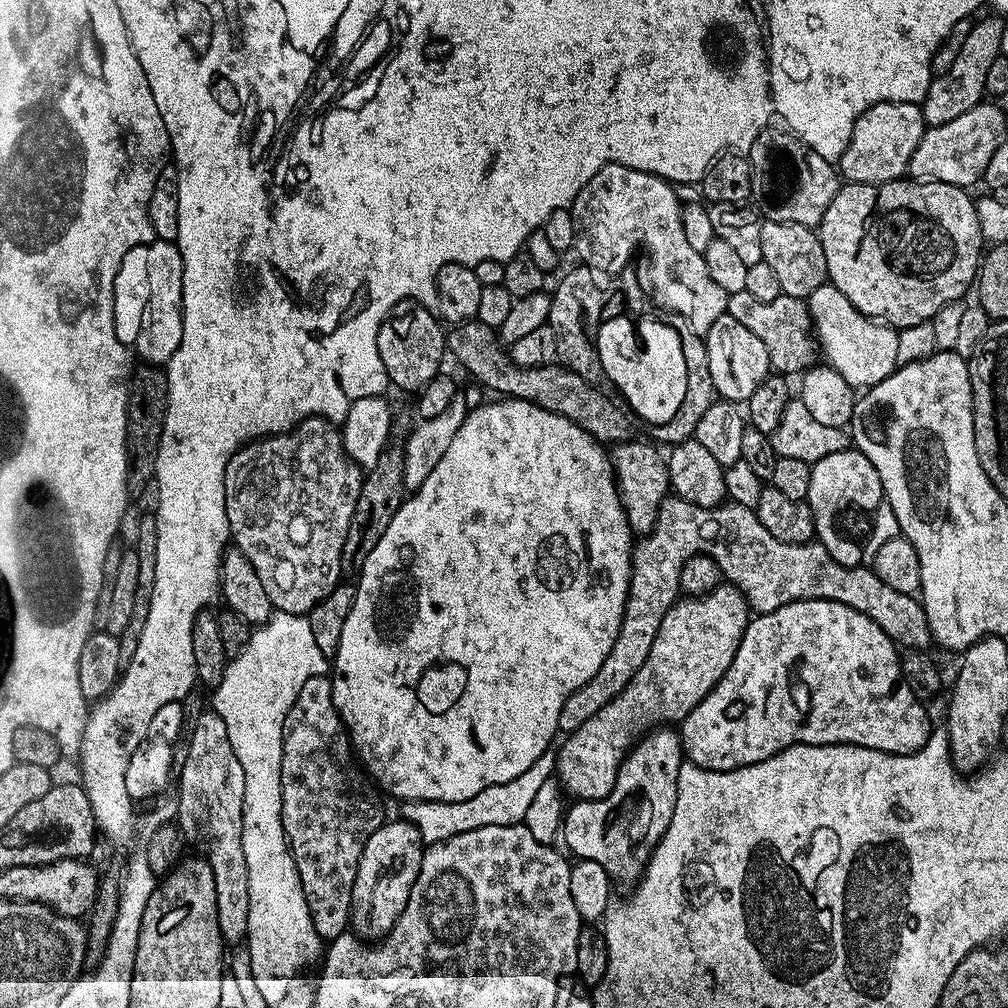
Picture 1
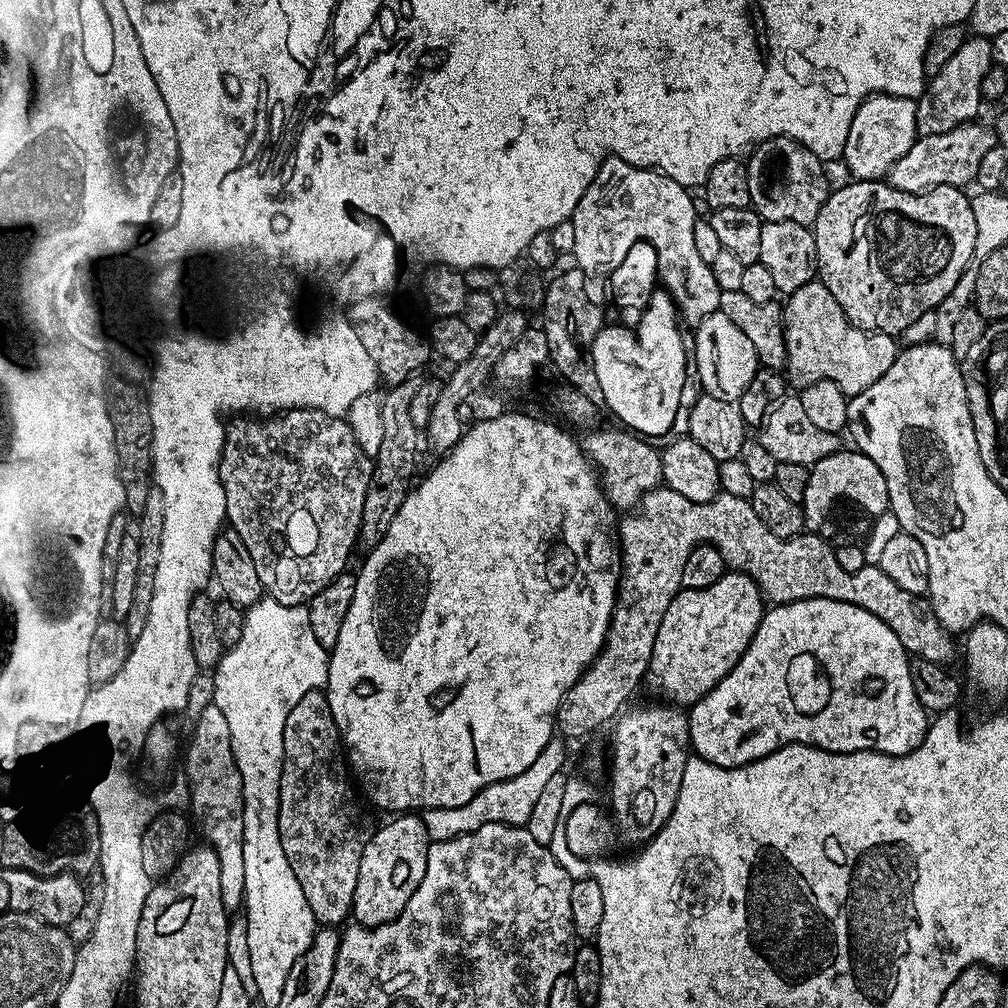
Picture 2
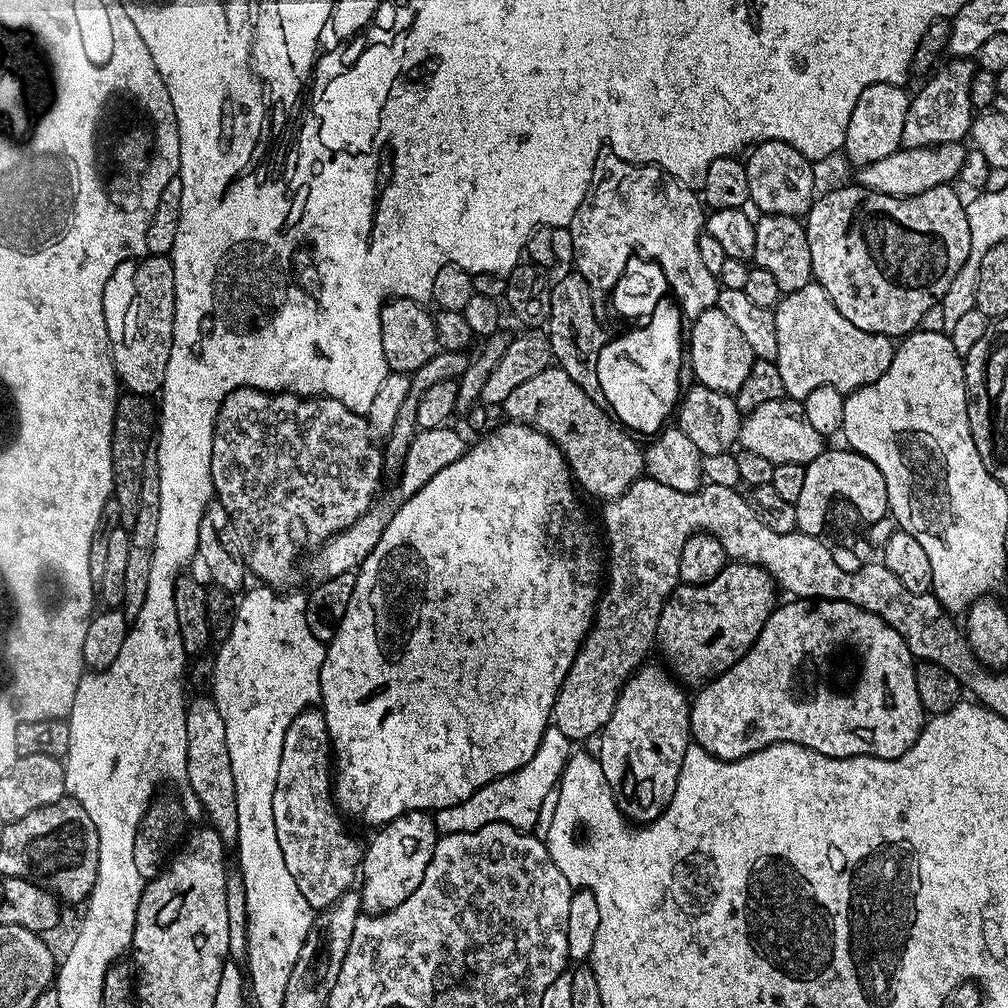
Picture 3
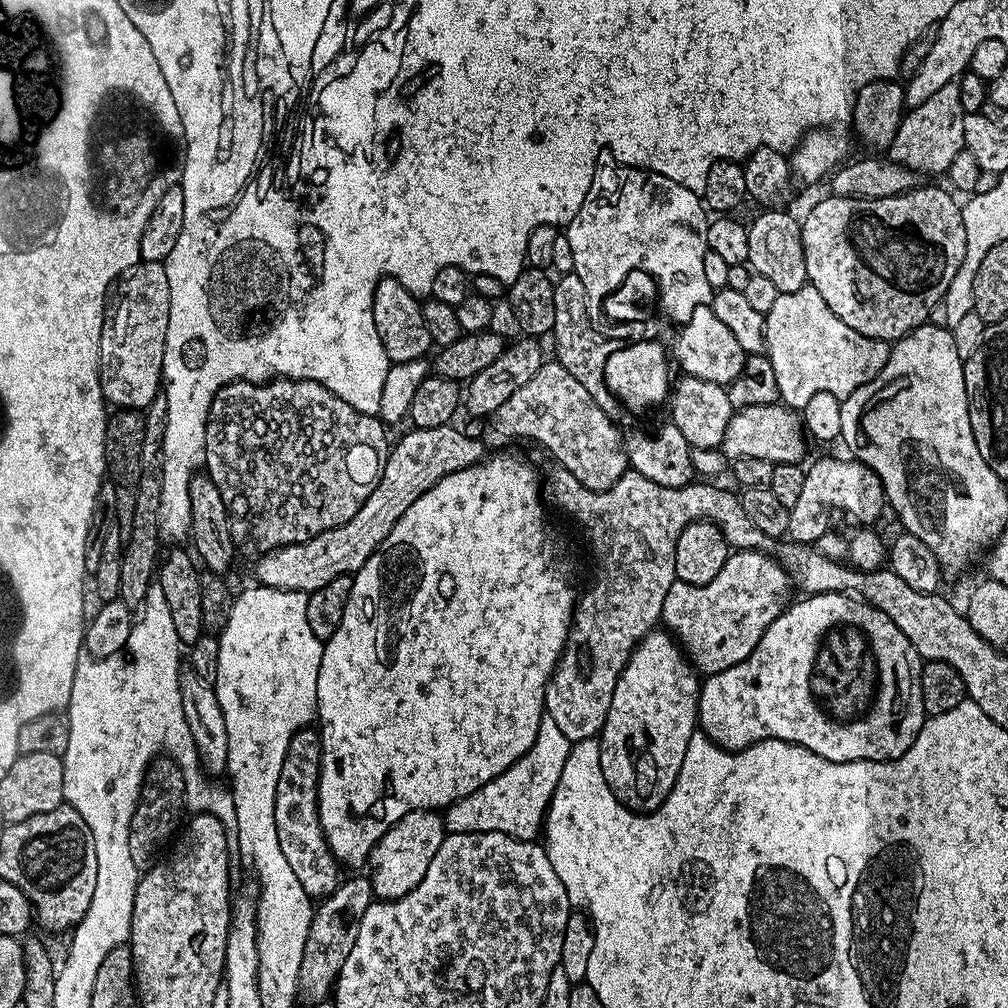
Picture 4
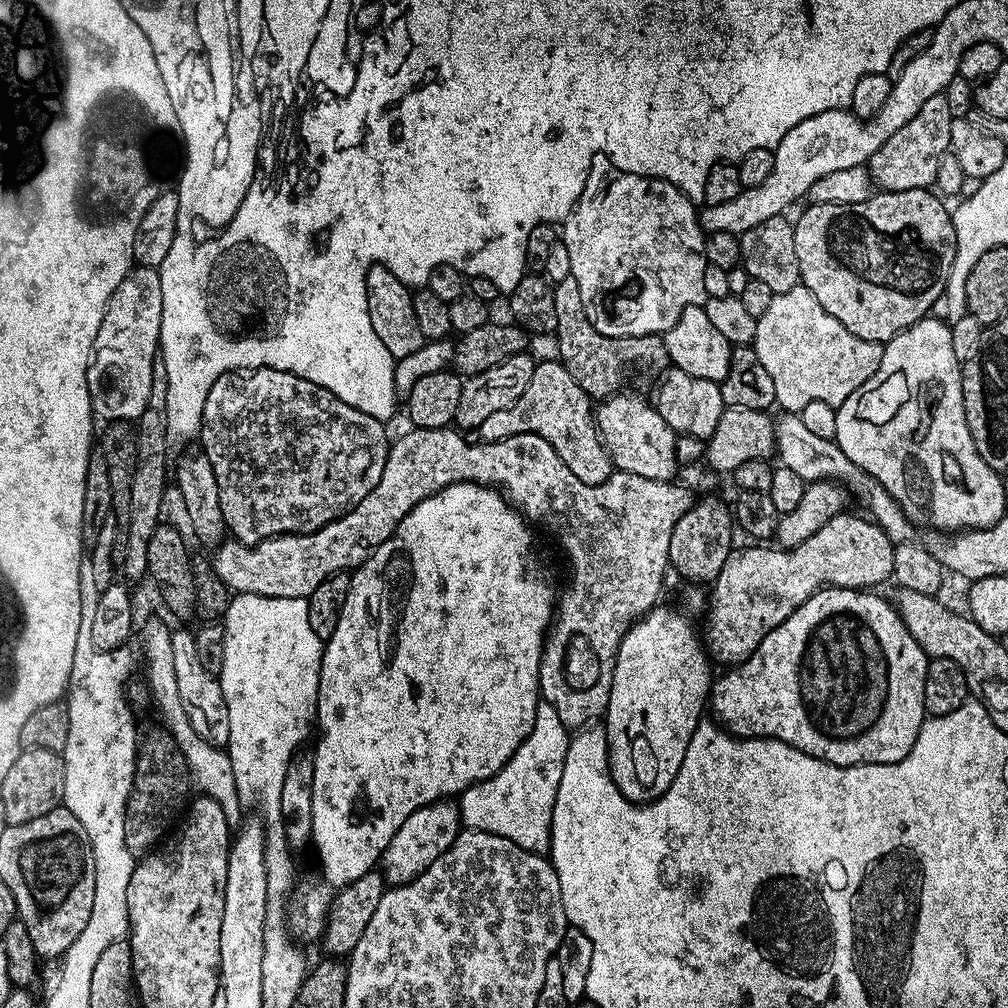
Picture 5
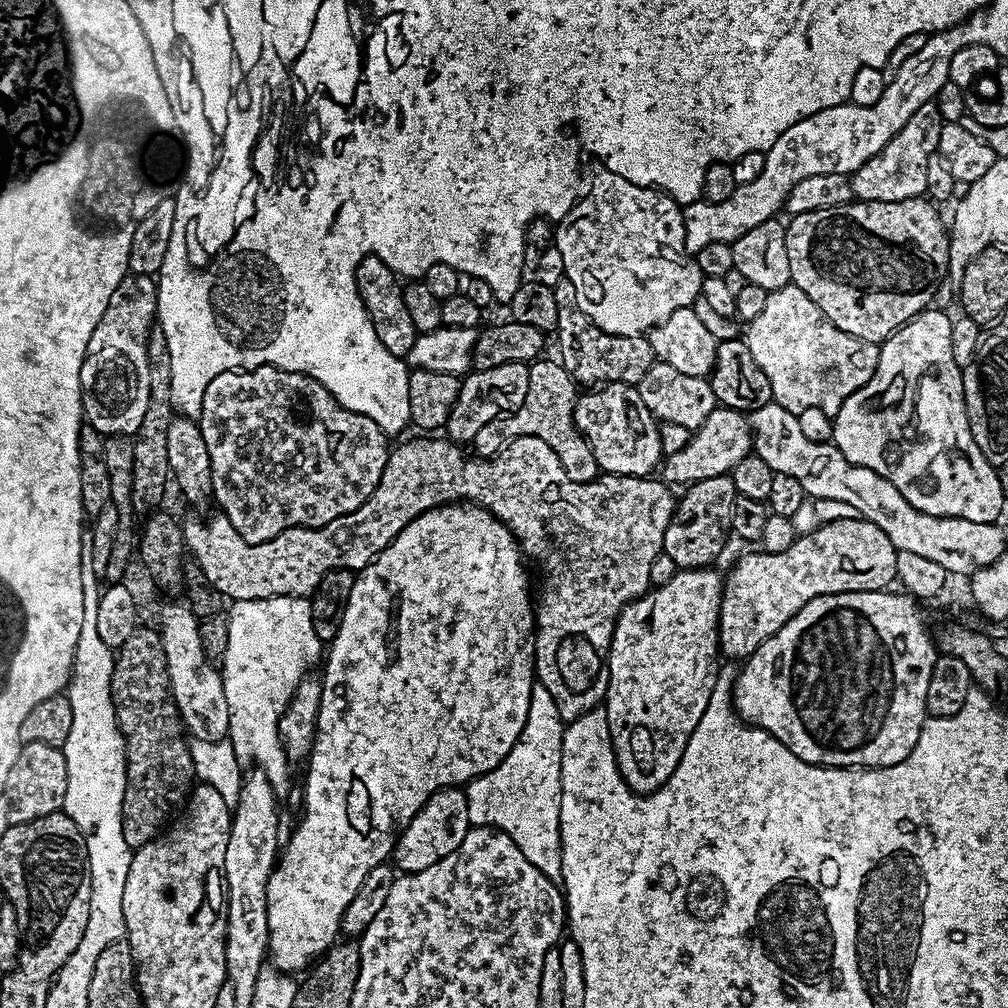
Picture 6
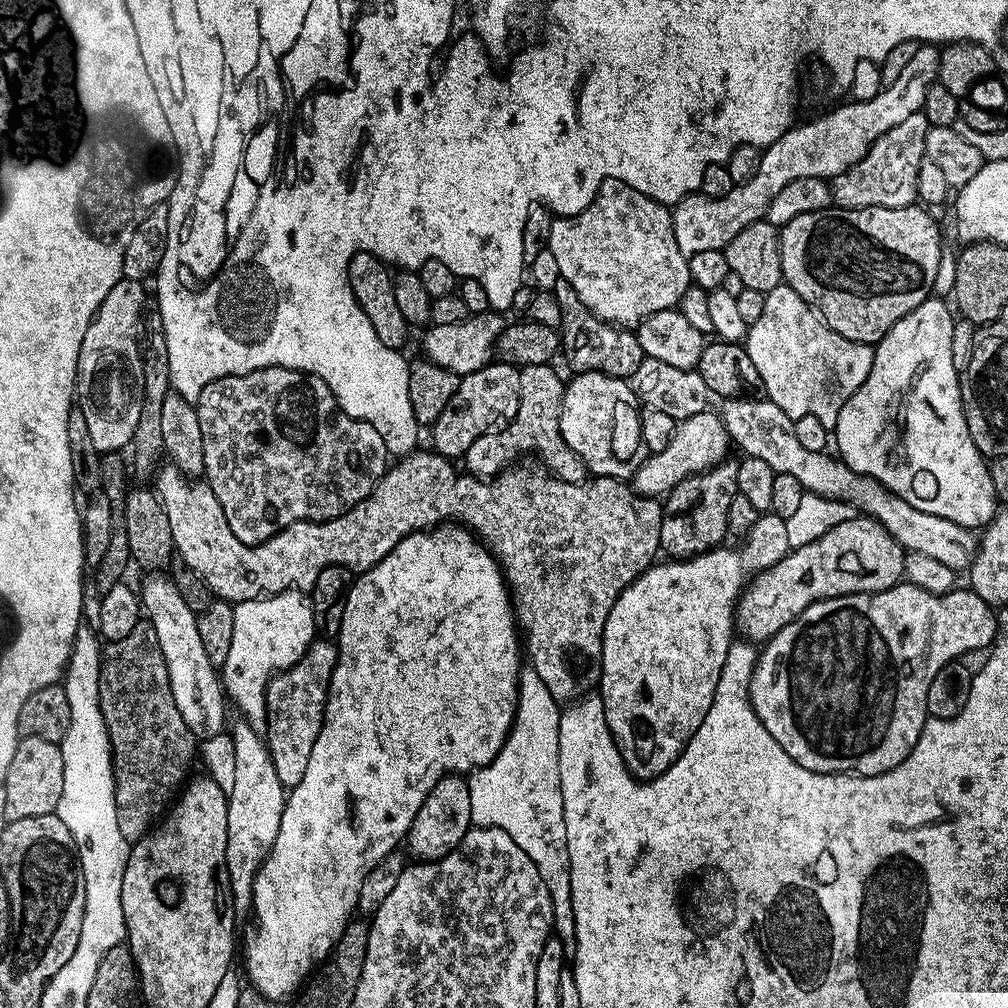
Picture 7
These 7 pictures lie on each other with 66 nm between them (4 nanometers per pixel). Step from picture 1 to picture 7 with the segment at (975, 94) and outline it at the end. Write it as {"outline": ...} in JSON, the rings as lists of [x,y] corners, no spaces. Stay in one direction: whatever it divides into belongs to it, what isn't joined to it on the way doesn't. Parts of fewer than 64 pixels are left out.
{"outline":[[[923,111],[910,114],[903,122],[898,122],[894,130],[886,130],[882,138],[878,138],[870,146],[870,150],[858,162],[834,177],[830,184],[832,204],[838,208],[897,208],[917,203],[916,187],[918,186],[918,166],[925,160],[926,136],[929,130],[928,117]]]}

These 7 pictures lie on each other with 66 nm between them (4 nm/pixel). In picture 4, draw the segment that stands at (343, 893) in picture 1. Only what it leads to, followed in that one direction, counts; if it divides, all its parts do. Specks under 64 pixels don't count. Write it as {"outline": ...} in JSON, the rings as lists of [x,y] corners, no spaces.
{"outline":[[[309,726],[300,729],[290,738],[290,746],[286,750],[286,758],[282,762],[282,774],[278,774],[278,790],[274,798],[274,826],[278,830],[278,846],[282,846],[282,854],[290,867],[294,869],[294,875],[298,877],[298,883],[306,894],[313,898],[323,898],[340,885],[342,879],[341,865],[336,855],[330,850],[328,839],[324,837],[322,822],[320,821],[320,807],[318,806],[318,794],[320,782],[320,742],[315,727]]]}

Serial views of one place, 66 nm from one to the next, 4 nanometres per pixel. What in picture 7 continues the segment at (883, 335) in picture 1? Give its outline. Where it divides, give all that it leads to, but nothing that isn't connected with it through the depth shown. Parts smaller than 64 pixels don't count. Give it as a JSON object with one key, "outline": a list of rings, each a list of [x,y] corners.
{"outline":[[[780,283],[774,290],[764,293],[762,315],[758,322],[749,324],[746,347],[750,354],[750,362],[758,374],[762,374],[764,383],[763,395],[785,412],[792,421],[798,418],[818,418],[822,426],[829,430],[835,429],[838,414],[842,414],[842,406],[866,382],[870,374],[870,366],[874,362],[875,347],[862,342],[854,342],[850,338],[842,338],[831,328],[816,309],[794,291],[790,285]]]}

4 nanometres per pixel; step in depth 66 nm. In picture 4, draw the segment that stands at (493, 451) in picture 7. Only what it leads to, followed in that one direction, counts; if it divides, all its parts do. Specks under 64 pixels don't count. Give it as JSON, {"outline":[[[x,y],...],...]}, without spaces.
{"outline":[[[546,362],[519,390],[514,390],[494,414],[496,428],[504,436],[521,436],[541,444],[556,459],[559,467],[570,470],[582,486],[595,492],[606,490],[629,471],[628,455],[624,453],[625,437],[612,425],[610,417],[597,397],[590,394],[566,366]]]}

